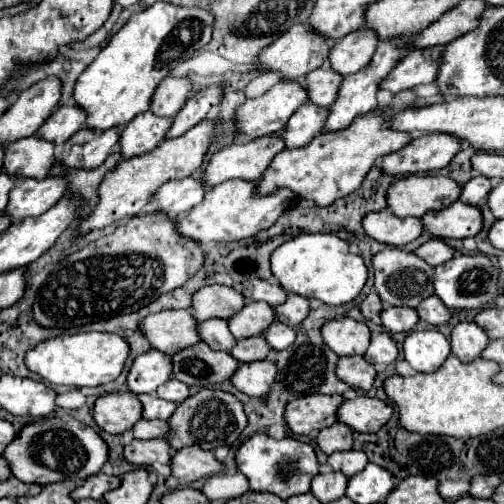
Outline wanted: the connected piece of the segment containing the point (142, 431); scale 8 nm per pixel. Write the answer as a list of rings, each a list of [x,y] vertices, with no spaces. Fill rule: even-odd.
[[[140,420],[136,426],[134,426],[134,438],[164,438],[168,432],[170,432],[170,426],[166,420]]]

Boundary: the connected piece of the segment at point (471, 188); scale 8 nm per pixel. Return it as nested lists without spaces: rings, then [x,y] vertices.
[[[476,176],[468,184],[464,184],[462,194],[460,194],[460,200],[466,202],[466,204],[480,206],[480,204],[486,202],[488,190],[492,190],[492,180],[490,178],[484,178],[484,176]]]

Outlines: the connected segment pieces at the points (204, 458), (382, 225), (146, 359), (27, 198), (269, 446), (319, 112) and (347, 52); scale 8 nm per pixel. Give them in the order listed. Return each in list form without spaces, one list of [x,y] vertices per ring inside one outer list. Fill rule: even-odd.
[[[200,446],[182,448],[172,456],[172,480],[178,488],[192,484],[200,478],[220,474],[224,464],[216,460],[214,452],[202,450]]]
[[[390,210],[370,212],[362,224],[370,238],[390,246],[404,246],[422,234],[420,218],[398,218]]]
[[[150,350],[138,356],[128,374],[128,388],[134,394],[152,394],[158,386],[172,378],[172,356]]]
[[[24,178],[10,190],[10,200],[4,208],[4,214],[8,214],[8,218],[14,222],[40,216],[62,198],[64,190],[64,178]]]
[[[254,434],[236,452],[236,464],[238,464],[238,470],[248,478],[250,490],[272,492],[276,496],[282,494],[280,496],[282,500],[310,492],[310,482],[320,472],[320,464],[318,464],[314,446],[310,446],[298,438],[290,438],[290,436],[276,440],[268,434]]]
[[[306,102],[292,114],[292,118],[288,120],[288,124],[278,136],[284,138],[286,148],[302,148],[322,132],[326,116],[328,116],[328,110]]]
[[[360,28],[360,30],[354,30],[352,34],[346,34],[346,38],[340,42],[334,42],[330,50],[328,60],[332,70],[338,72],[340,76],[362,70],[372,60],[376,44],[378,44],[378,38],[372,30]]]

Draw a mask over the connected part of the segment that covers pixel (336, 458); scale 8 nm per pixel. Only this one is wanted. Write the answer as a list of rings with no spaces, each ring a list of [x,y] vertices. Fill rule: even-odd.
[[[348,450],[348,452],[334,452],[330,458],[328,458],[328,464],[338,470],[338,472],[344,472],[348,478],[358,474],[360,470],[364,470],[364,466],[368,464],[368,458],[364,452],[360,450]]]

